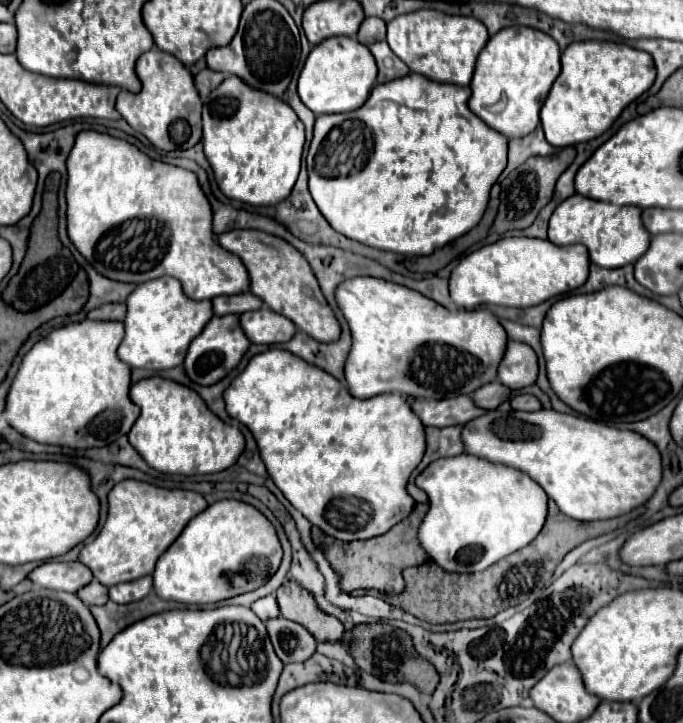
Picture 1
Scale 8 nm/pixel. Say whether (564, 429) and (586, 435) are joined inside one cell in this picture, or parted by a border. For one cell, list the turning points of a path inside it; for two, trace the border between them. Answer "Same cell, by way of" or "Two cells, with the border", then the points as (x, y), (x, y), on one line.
Same cell, by way of (574, 433)

